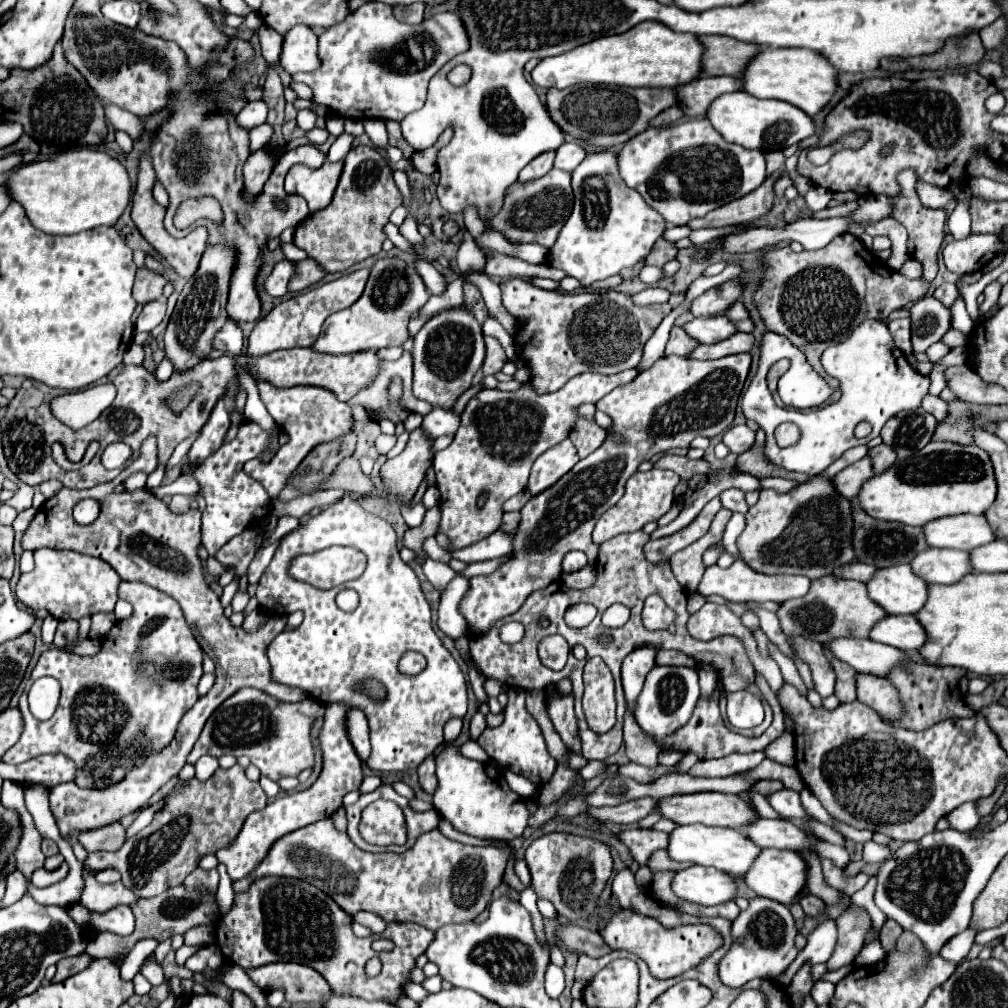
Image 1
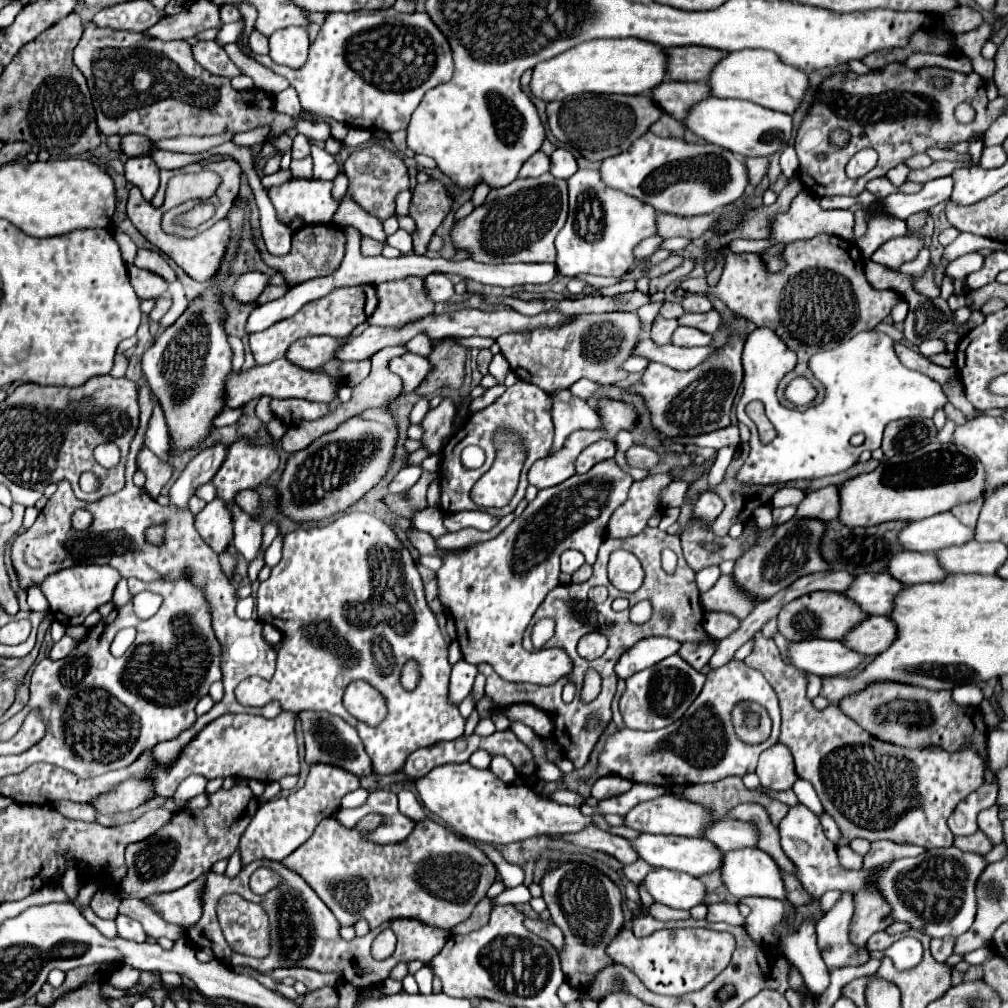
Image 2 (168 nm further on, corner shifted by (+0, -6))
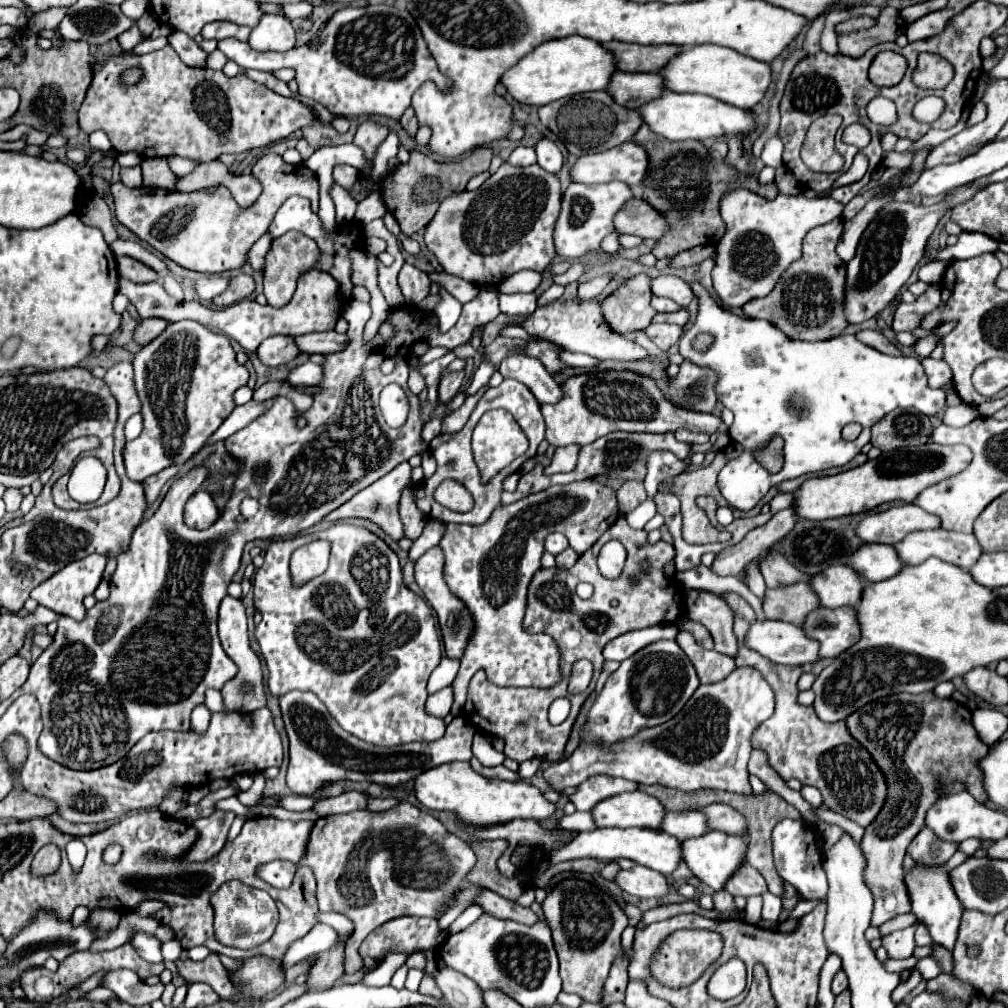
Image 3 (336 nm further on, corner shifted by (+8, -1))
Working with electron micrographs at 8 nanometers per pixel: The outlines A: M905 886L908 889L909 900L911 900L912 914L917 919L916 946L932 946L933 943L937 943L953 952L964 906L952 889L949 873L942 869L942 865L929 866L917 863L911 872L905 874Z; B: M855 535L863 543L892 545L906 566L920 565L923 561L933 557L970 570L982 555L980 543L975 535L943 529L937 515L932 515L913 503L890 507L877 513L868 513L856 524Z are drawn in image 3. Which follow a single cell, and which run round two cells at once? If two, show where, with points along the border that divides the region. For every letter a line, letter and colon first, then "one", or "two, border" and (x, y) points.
A: two, border (917, 922), (920, 921), (926, 927), (933, 942)
B: two, border (940, 526), (909, 532), (892, 545)

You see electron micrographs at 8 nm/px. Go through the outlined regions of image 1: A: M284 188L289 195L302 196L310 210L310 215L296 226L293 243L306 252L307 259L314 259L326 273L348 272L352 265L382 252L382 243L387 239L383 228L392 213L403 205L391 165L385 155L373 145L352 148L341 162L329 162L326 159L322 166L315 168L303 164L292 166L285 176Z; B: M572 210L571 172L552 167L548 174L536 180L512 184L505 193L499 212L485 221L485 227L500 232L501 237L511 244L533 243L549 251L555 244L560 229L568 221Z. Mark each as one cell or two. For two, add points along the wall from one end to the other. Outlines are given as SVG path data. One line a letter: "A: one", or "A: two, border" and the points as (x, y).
A: two, border (343, 161), (342, 170), (330, 203), (326, 207), (310, 213)
B: one

